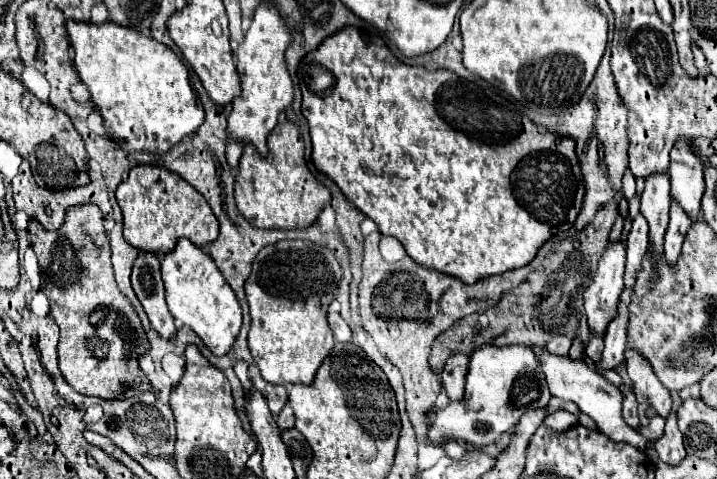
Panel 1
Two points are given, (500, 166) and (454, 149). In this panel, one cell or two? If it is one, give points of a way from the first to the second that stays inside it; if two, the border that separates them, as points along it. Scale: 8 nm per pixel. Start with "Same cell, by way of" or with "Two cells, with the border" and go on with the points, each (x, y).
Same cell, by way of (479, 155)

